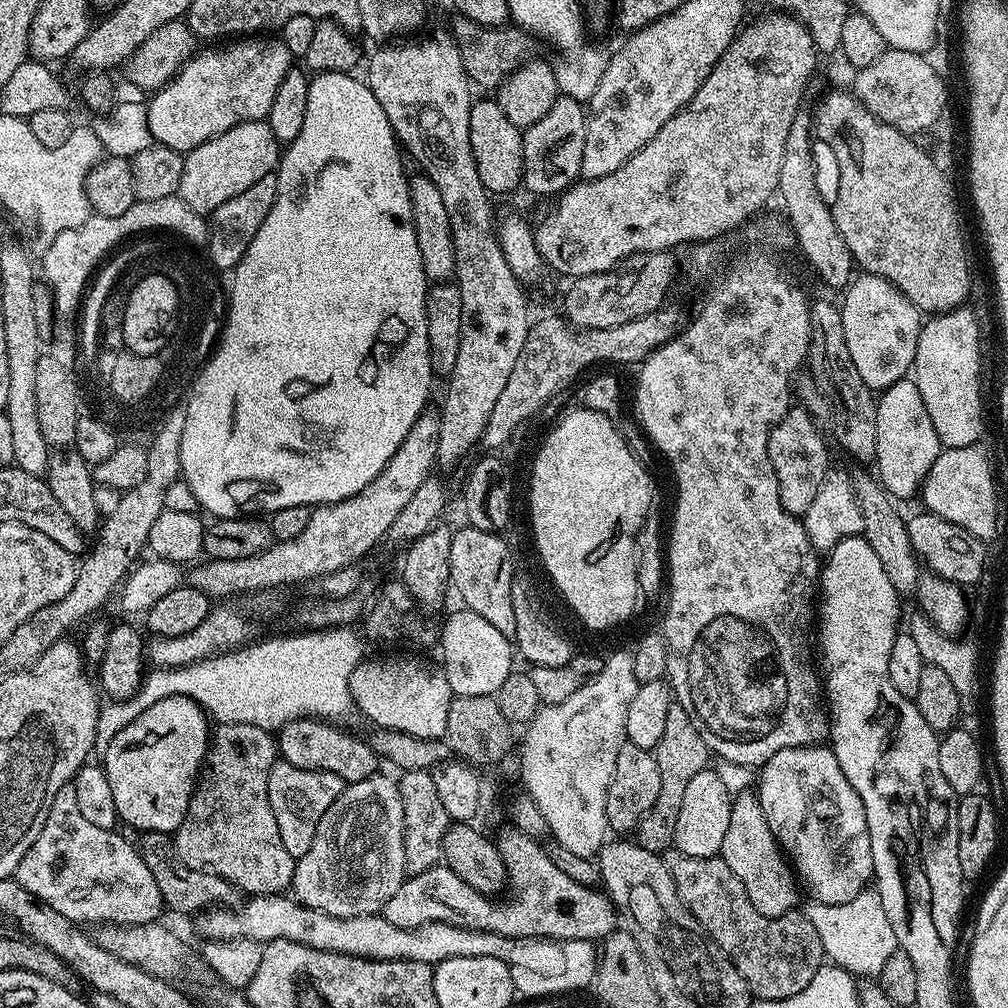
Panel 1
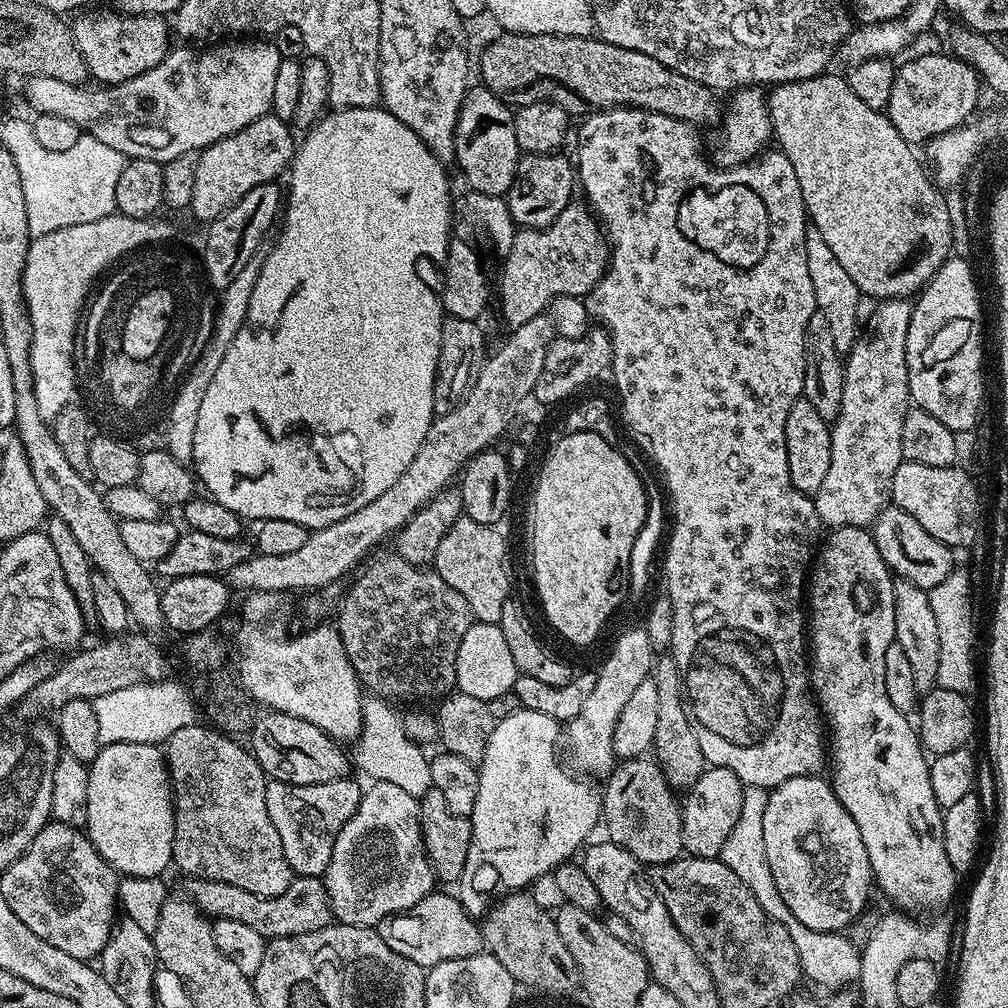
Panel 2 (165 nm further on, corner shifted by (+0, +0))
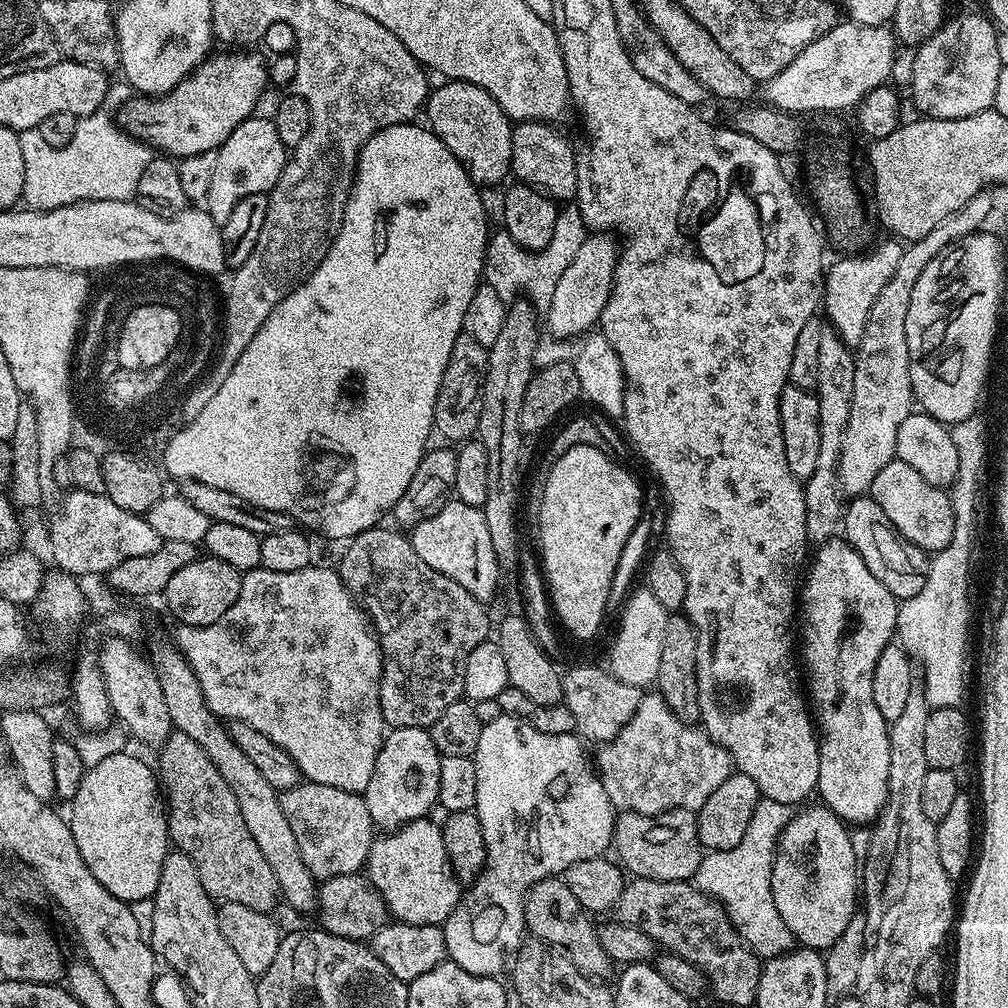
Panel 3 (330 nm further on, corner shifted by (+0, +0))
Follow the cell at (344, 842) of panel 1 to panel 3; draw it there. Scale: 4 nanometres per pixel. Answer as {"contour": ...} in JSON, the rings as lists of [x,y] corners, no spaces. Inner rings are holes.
{"contour":[[[432,818],[415,820],[387,834],[377,835],[372,841],[372,849],[368,855],[366,875],[368,881],[376,887],[378,894],[386,902],[389,913],[402,924],[443,925],[444,921],[450,918],[454,906],[458,906],[462,895],[462,885],[456,879],[456,874],[446,854],[443,827],[437,821],[435,824]]]}

